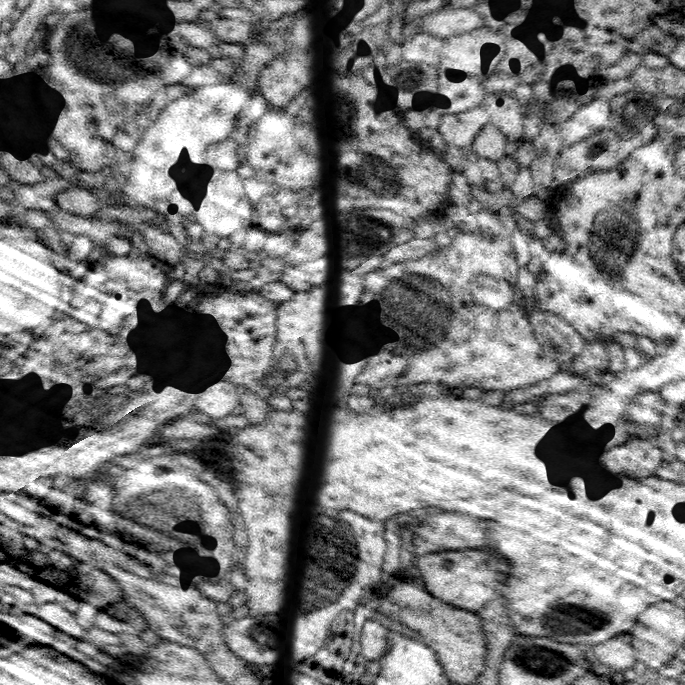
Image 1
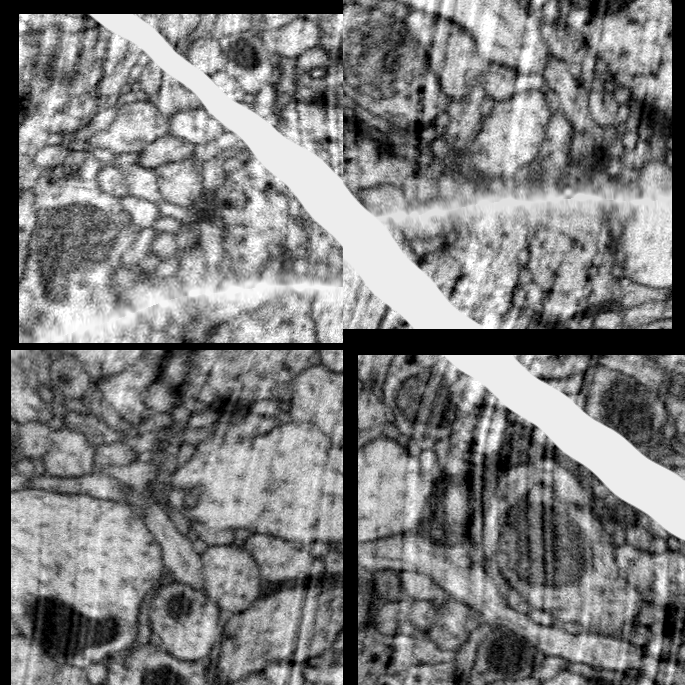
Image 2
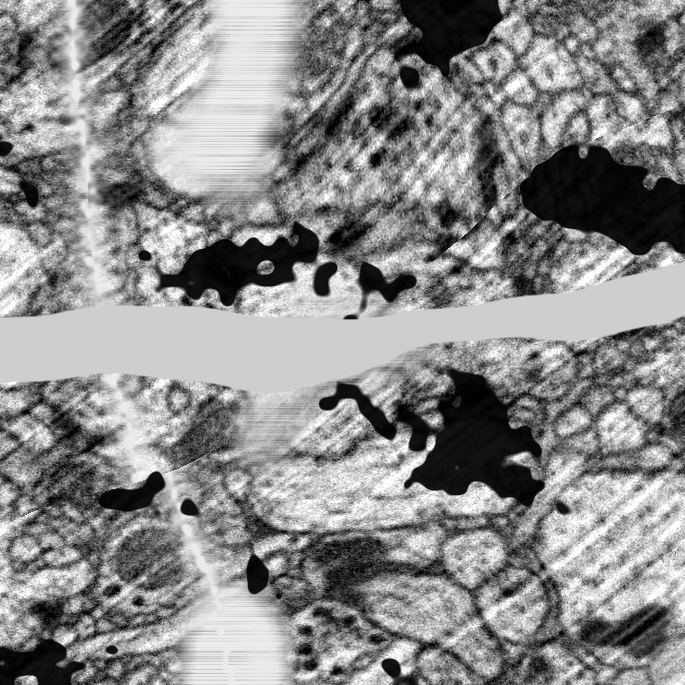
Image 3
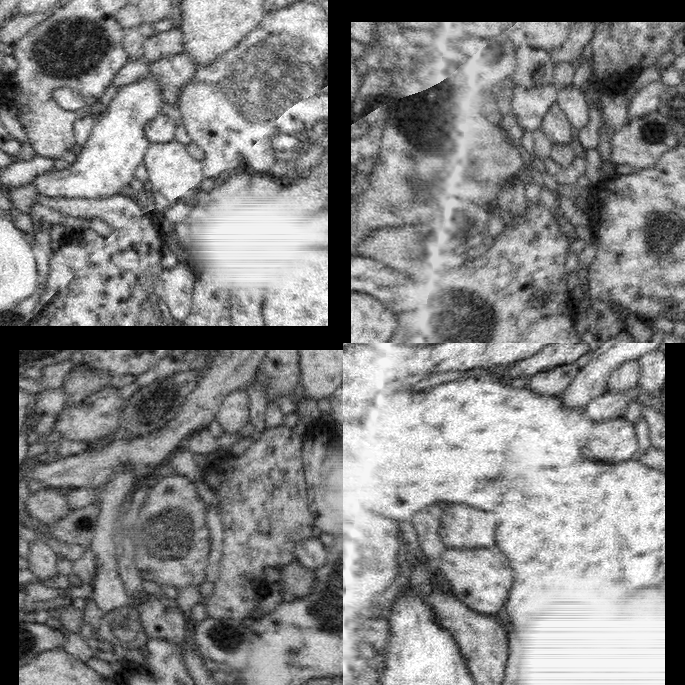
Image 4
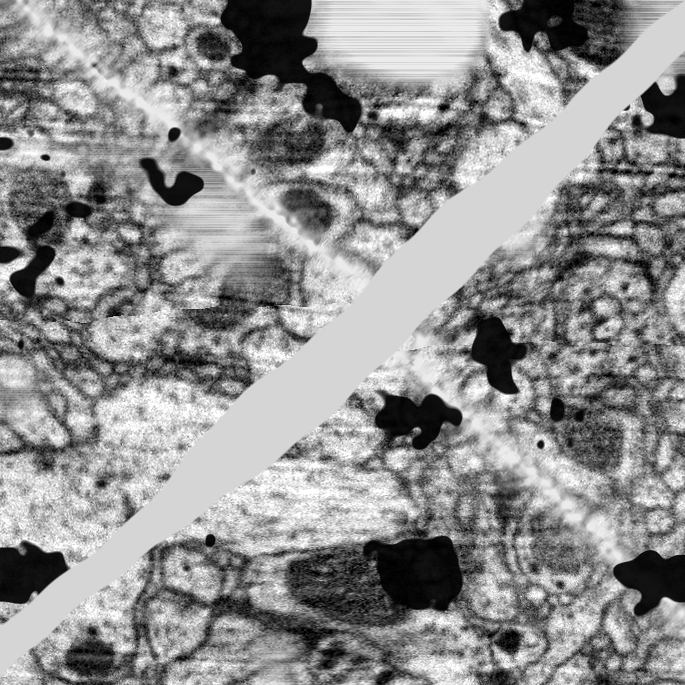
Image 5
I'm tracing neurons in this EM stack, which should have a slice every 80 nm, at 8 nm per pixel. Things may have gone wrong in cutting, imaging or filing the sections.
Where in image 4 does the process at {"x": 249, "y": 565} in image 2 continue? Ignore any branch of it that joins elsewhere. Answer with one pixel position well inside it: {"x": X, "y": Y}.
{"x": 462, "y": 527}

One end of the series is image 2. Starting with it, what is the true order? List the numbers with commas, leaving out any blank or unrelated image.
2, 3, 5, 1, 4

